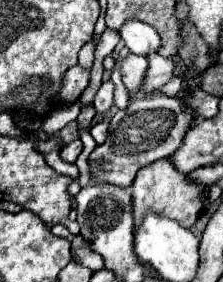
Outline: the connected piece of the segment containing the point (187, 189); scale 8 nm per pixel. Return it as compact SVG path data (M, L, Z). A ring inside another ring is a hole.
M158 160L150 166L142 168L132 184L132 200L134 200L134 224L140 224L144 218L144 212L160 212L162 216L168 216L176 220L178 224L184 224L184 228L192 228L196 218L202 212L202 186L196 186L186 178L186 174L180 174L170 160Z

